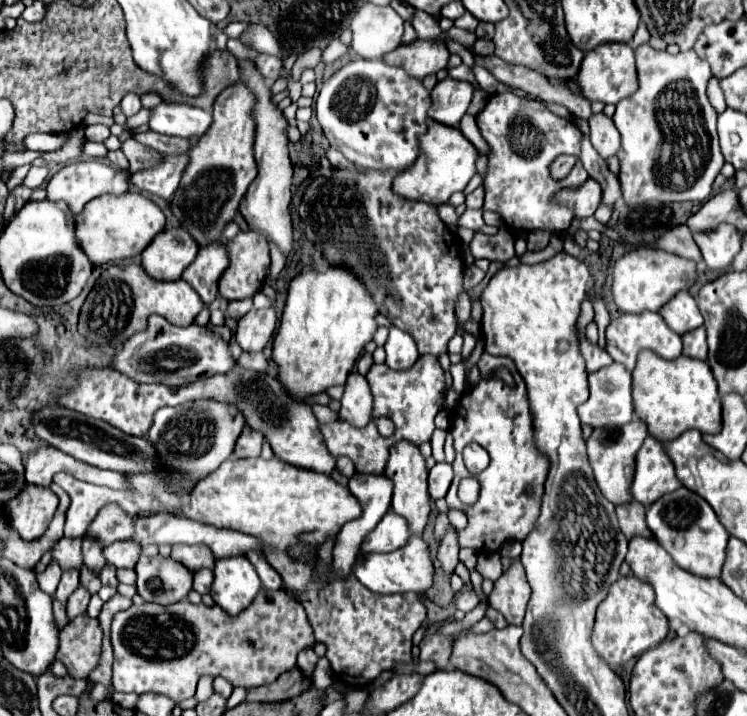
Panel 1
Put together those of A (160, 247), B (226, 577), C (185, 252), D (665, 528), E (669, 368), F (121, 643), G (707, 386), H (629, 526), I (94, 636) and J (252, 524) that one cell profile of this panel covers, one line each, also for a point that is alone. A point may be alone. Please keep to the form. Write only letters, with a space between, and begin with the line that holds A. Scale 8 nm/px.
A C
B
D
E G
F
H
I
J

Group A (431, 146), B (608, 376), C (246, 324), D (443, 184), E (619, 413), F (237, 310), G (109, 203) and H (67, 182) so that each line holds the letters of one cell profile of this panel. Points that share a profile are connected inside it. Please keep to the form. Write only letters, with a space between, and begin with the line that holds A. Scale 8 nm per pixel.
A D
B E
C
F
G
H

